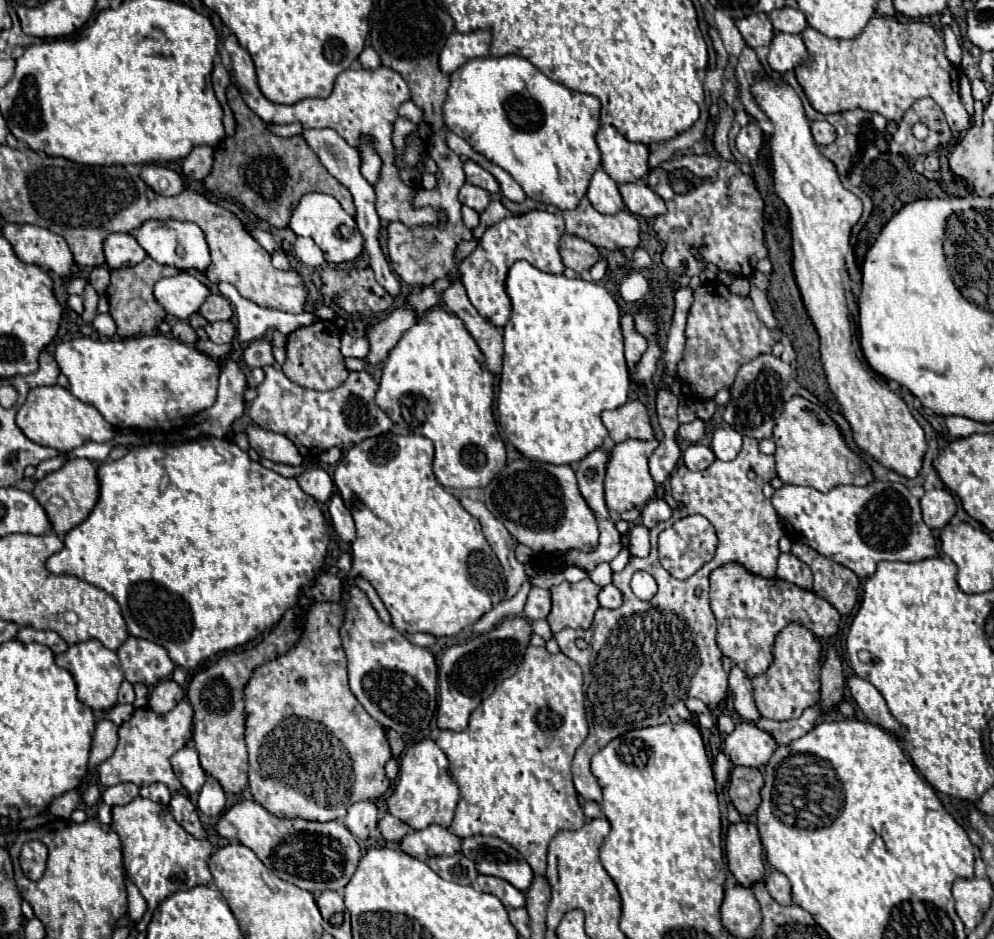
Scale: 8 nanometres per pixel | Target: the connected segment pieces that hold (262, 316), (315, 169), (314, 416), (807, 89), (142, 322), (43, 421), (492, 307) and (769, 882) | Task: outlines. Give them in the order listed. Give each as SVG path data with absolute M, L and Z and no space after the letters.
M222 286L222 294L236 306L236 318L238 318L238 338L240 342L252 340L262 336L268 328L276 328L282 334L290 334L300 326L308 326L316 322L318 318L310 312L302 314L286 314L278 310L260 308L258 304L242 298L232 286Z
M232 84L226 88L226 98L238 126L234 136L226 136L216 146L214 168L204 178L204 188L208 192L216 192L236 202L240 200L244 208L252 210L258 218L266 220L276 228L288 226L292 210L296 208L300 196L304 196L306 192L330 194L342 204L342 208L350 216L356 214L352 194L324 168L324 164L320 164L320 158L312 152L312 148L308 148L304 136L282 138L270 132L266 122L260 120L260 116L256 116L248 108L248 104L244 104L238 88Z
M266 366L264 374L266 378L256 388L256 398L248 406L248 414L254 424L286 434L304 458L318 456L330 448L348 450L360 444L360 440L394 430L394 422L376 404L374 396L378 382L366 370L350 372L348 380L330 392L302 388L290 382L282 370L276 370L272 366Z
M874 16L854 40L834 42L810 26L802 32L802 40L808 48L808 64L796 68L796 80L814 110L836 114L862 108L898 122L914 100L930 96L944 110L952 132L958 134L970 126L970 114L952 84L956 68L946 58L941 32L930 24Z
M146 256L140 264L132 266L132 268L112 270L110 286L108 286L108 302L110 302L110 316L114 318L114 322L118 326L116 334L118 336L136 336L136 334L150 334L152 330L156 330L158 324L166 318L166 312L154 298L152 288L156 284L156 280L160 280L164 276L174 276L180 272L184 272L184 270L162 266L162 264L154 262L150 256Z
M40 386L30 390L26 402L16 414L16 424L32 442L56 448L58 452L70 452L88 442L108 442L116 432L92 404L76 400L76 396L62 386Z
M530 210L520 216L510 216L490 226L478 242L478 248L462 260L462 282L474 308L494 326L504 326L510 318L510 298L504 290L504 280L510 266L518 260L532 262L538 270L562 274L564 264L558 254L558 240L566 232L564 218L544 210Z
M770 872L766 876L766 888L770 892L770 896L778 902L778 904L792 904L792 892L790 892L790 882L782 872Z

